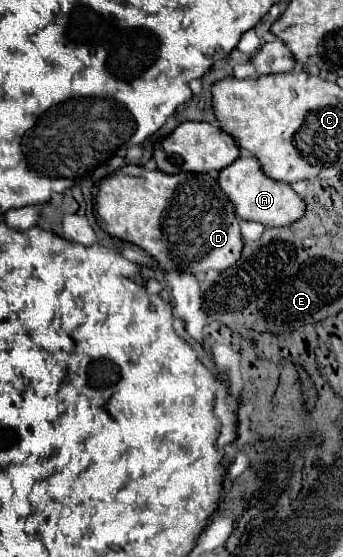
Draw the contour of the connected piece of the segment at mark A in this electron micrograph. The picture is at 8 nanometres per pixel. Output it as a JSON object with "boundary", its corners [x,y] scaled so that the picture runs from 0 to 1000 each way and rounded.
{"boundary":[[[717,280],[682,287],[671,298],[641,305],[636,312],[636,334],[682,366],[682,381],[700,395],[729,395],[729,399],[758,399],[781,409],[810,409],[810,406],[840,406],[880,391],[892,366],[863,352],[863,345],[845,338],[845,330],[805,327],[770,316],[758,294],[746,284]]]}

